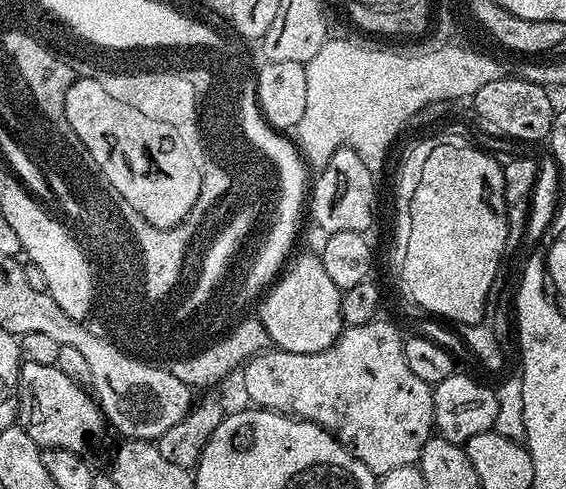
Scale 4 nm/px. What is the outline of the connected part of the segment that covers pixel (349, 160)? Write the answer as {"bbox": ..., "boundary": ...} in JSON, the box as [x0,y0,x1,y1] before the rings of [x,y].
{"bbox":[307,147,377,233],"boundary":[[[341,147],[327,161],[327,165],[316,172],[317,180],[312,180],[311,190],[307,195],[307,211],[313,214],[317,227],[321,233],[343,233],[344,231],[368,232],[373,223],[373,202],[377,199],[377,187],[373,184],[375,173],[363,165],[363,157],[355,153],[350,147]]]}

